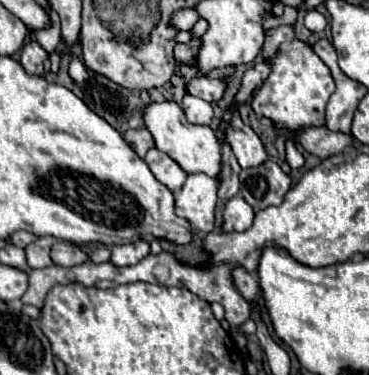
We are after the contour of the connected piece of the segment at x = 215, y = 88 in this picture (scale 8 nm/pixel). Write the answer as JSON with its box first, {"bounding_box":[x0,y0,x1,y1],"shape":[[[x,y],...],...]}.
{"bounding_box":[187,76,227,102],"shape":[[[197,76],[189,82],[187,86],[189,94],[203,98],[205,102],[219,102],[227,90],[225,80],[217,80],[217,78],[209,78],[209,76]]]}

